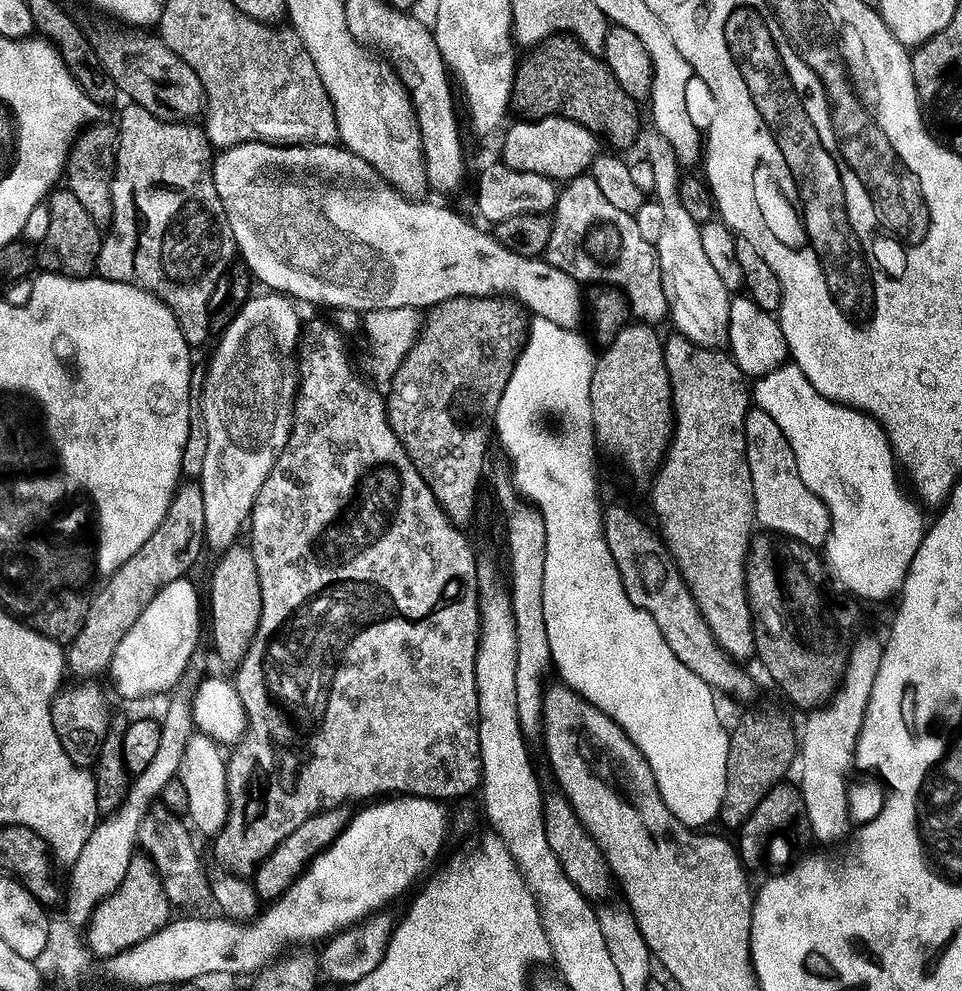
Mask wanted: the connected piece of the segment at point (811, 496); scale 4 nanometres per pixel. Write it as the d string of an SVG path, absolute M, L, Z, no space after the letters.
M755 406L748 409L744 433L746 434L746 462L750 462L750 482L756 507L755 523L759 527L761 524L762 527L769 528L769 530L764 529L769 533L781 532L782 535L789 536L792 539L789 541L795 542L797 545L807 546L813 550L819 549L819 544L823 545L829 539L834 518L829 515L828 507L822 502L822 498L818 494L814 494L814 490L810 490L810 486L806 486L806 482L802 482L802 474L798 470L798 462L794 458L794 450L790 446L786 434L782 434L778 422L774 422L774 418L770 418L770 414L766 414L766 410Z

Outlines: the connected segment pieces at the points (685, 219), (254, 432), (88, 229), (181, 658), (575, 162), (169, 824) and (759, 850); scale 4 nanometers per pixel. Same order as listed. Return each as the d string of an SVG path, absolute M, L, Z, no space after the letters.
M657 134L650 135L648 150L644 152L646 159L652 164L655 188L653 197L659 202L663 211L663 225L654 245L659 258L659 272L662 274L662 290L666 295L669 319L676 328L675 331L694 342L696 345L707 348L717 348L725 345L728 340L729 306L731 301L730 290L724 287L719 275L707 261L703 251L699 224L694 222L693 215L683 206L680 196L680 181L682 179L682 165L674 154L670 142L666 142Z
M253 295L237 307L236 317L230 326L225 332L219 333L220 345L212 356L208 376L206 372L202 380L202 414L205 415L207 449L198 483L206 509L204 538L209 549L231 548L241 539L240 531L243 528L245 531L249 523L254 498L258 498L262 482L266 482L278 454L286 446L288 435L292 433L292 415L300 387L298 345L302 340L302 324L300 328L300 316L295 308L297 305L287 295L264 295Z
M67 188L55 189L48 198L50 210L50 227L46 238L39 243L36 250L37 267L45 272L58 273L60 276L84 277L93 275L98 254L104 243L101 225L94 222L84 209L82 202L74 197Z
M185 578L162 586L162 590L154 594L150 606L138 614L138 622L126 630L126 638L118 642L110 669L112 684L118 695L128 700L156 696L159 692L170 691L183 678L200 640L202 596L196 593L190 581Z
M543 116L540 120L520 118L517 121L517 124L509 123L508 133L507 128L503 133L504 145L500 152L504 155L501 157L506 166L514 170L542 174L557 182L573 180L575 176L583 176L591 169L592 161L598 155L596 133L561 116Z
M153 803L140 823L137 836L139 847L155 862L162 879L167 898L173 907L196 906L211 897L207 871L200 862L198 848L189 825L161 803Z
M788 783L775 784L766 798L762 798L758 806L754 806L754 814L750 814L750 818L746 818L746 822L738 829L740 861L749 873L768 871L768 874L776 874L793 867L801 859L805 851L803 848L810 841L804 796L795 783Z

